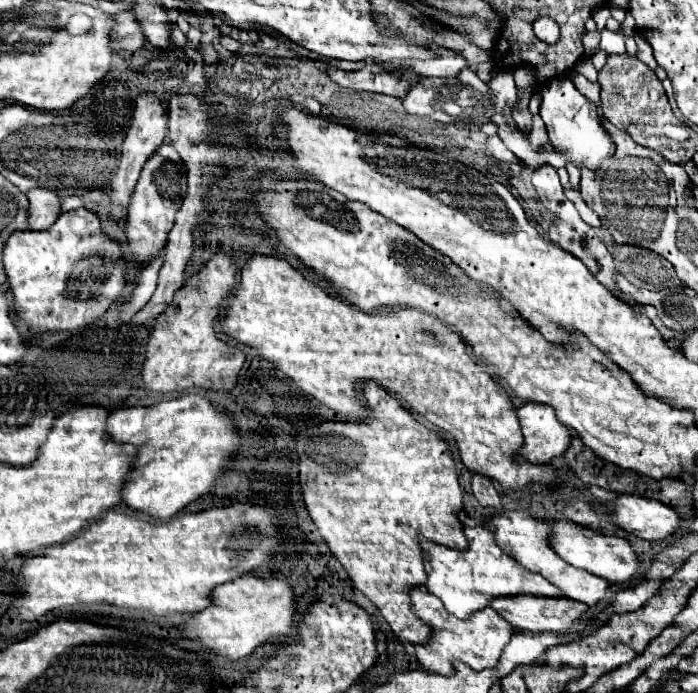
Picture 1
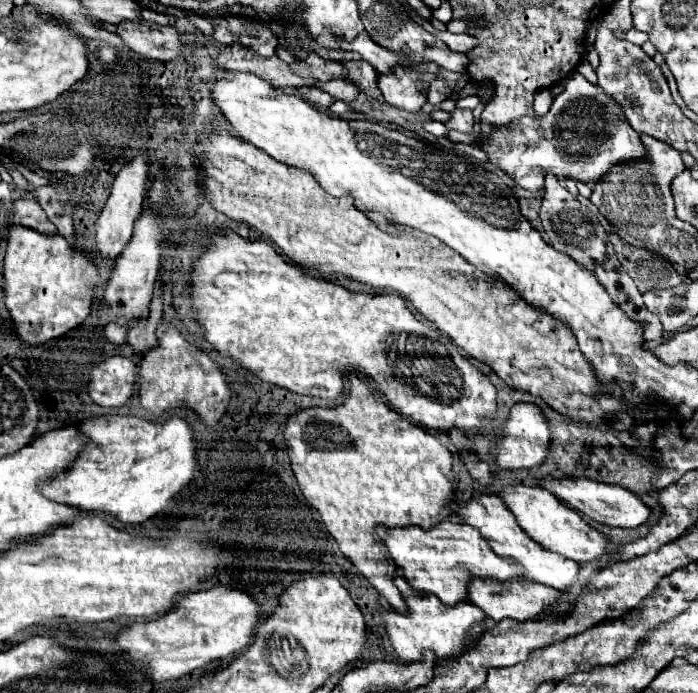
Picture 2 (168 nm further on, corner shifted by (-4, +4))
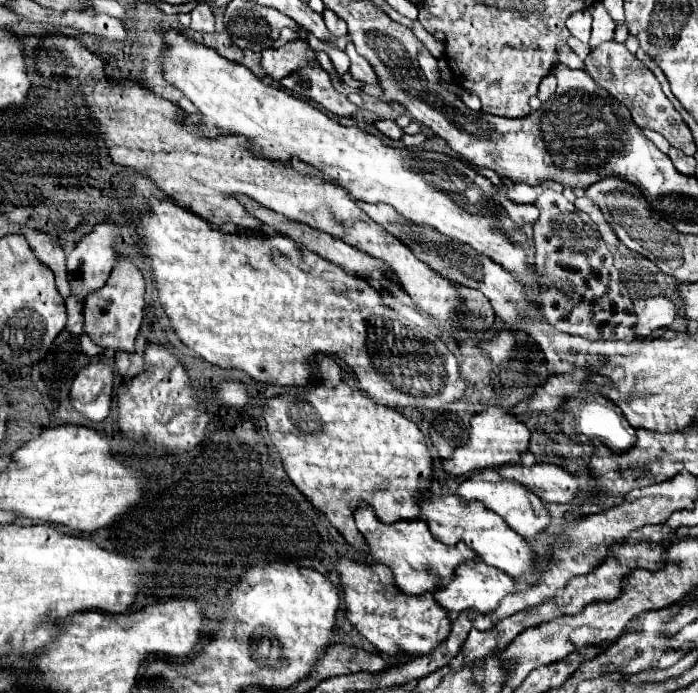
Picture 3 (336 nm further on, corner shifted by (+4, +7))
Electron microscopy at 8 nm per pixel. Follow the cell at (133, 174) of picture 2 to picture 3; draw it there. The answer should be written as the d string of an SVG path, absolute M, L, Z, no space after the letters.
M111 223L95 225L95 229L83 237L83 241L67 255L67 279L71 283L71 295L85 301L87 295L99 291L111 269L117 263L113 251L117 227Z

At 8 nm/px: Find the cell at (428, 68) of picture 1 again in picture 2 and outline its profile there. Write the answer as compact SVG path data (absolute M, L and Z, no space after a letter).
M361 32L361 36L357 36L357 40L353 40L353 46L345 44L345 50L359 52L381 74L391 72L393 66L403 64L403 62L409 60L403 52L399 52L399 54L397 52L389 52L381 44L375 44L367 32Z

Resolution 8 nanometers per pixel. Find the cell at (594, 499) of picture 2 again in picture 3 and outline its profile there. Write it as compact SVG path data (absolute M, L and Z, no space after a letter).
M535 463L531 467L503 465L499 475L505 481L521 483L543 503L569 503L575 497L575 477L551 463Z

